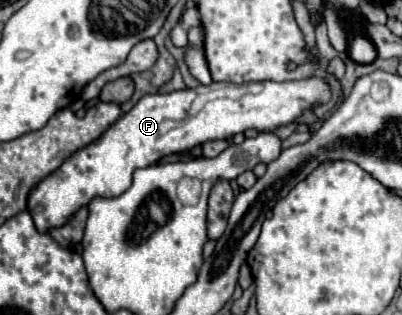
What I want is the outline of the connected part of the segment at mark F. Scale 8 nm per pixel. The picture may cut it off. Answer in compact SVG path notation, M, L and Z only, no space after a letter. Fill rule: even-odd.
M316 77L284 83L212 83L168 95L144 95L96 141L66 157L54 173L32 187L28 195L28 209L32 209L36 203L46 207L44 213L32 215L36 229L40 229L40 233L50 233L52 229L60 229L70 223L78 209L88 205L94 197L118 197L132 185L132 173L136 169L148 167L166 155L190 151L192 147L210 139L228 139L246 129L274 131L276 127L292 123L302 111L318 103L326 103L328 99L330 89L326 81ZM204 93L216 93L216 99L206 101L200 111L192 113L192 103Z

